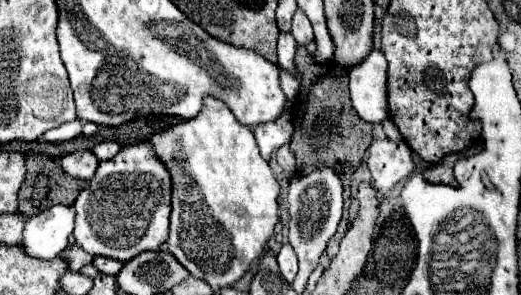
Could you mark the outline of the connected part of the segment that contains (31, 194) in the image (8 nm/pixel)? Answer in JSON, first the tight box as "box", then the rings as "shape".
{"box":[18,154,88,216],"shape":[[[26,154],[26,180],[20,188],[20,194],[18,194],[18,202],[20,202],[20,212],[24,216],[34,216],[54,204],[66,204],[66,206],[72,206],[78,192],[82,188],[86,188],[88,182],[86,180],[78,180],[78,178],[70,178],[56,160],[48,158],[48,156],[42,156],[42,154]]]}

